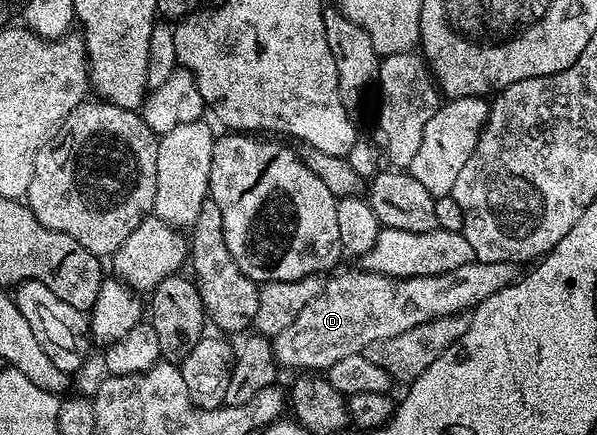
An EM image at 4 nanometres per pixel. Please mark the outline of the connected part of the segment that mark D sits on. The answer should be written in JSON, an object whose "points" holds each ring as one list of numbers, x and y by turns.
{"points":[[473,262,437,276,337,271,331,277,333,280,325,283,318,298,311,300,306,310,282,334,275,336,277,365,300,368,296,370,326,370,342,358,361,355,374,342,406,334,406,330,437,320,439,316,467,313,517,279,516,268,512,262]]}

